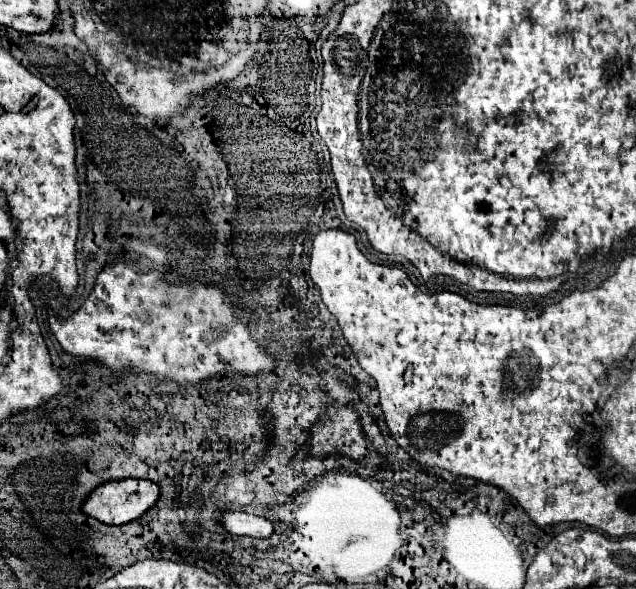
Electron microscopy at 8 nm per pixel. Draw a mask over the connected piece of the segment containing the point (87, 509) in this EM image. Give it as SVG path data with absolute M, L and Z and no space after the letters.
M122 479L94 489L82 511L108 525L124 525L138 519L156 505L160 489L154 481Z

